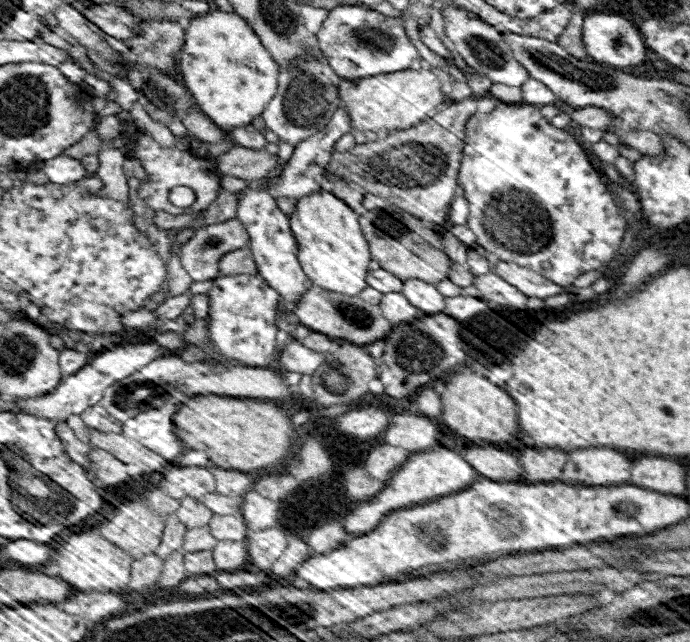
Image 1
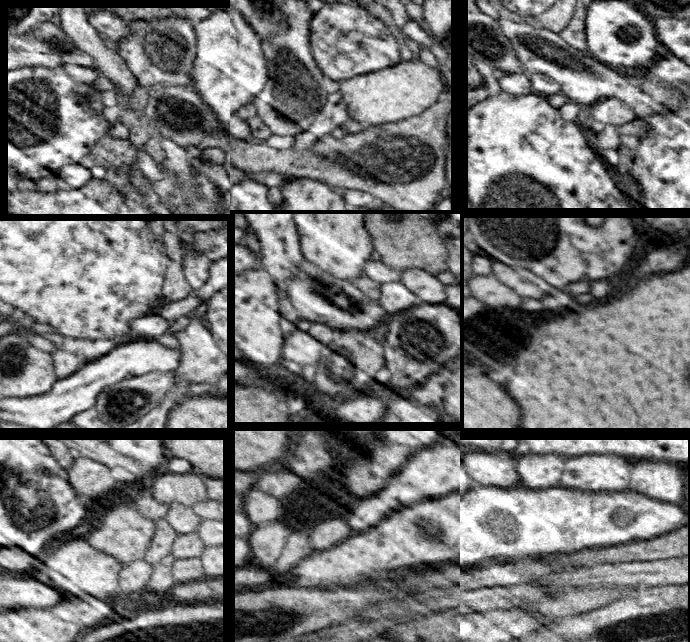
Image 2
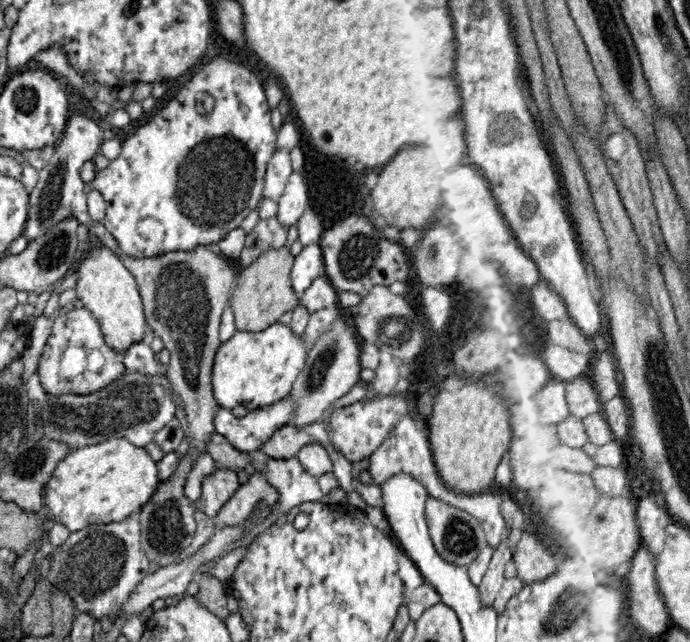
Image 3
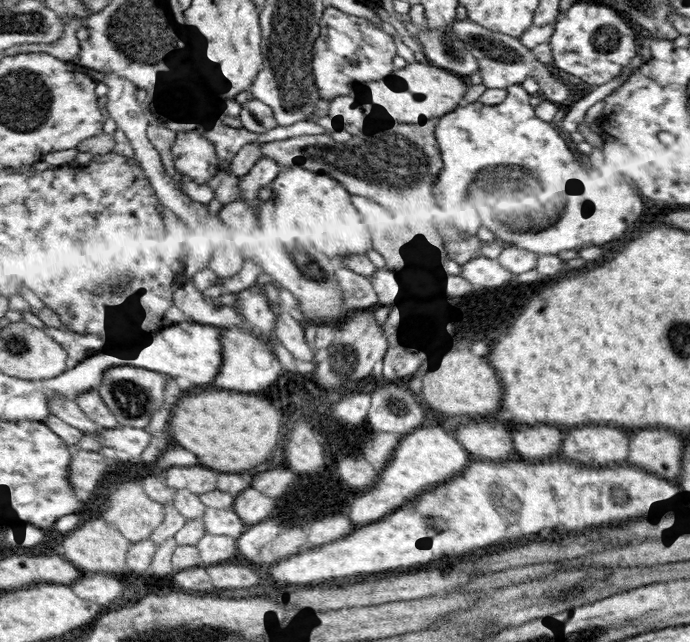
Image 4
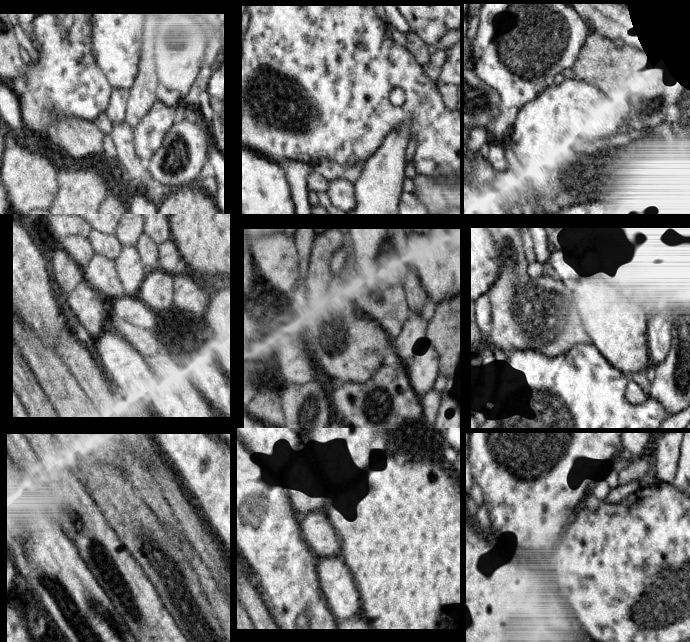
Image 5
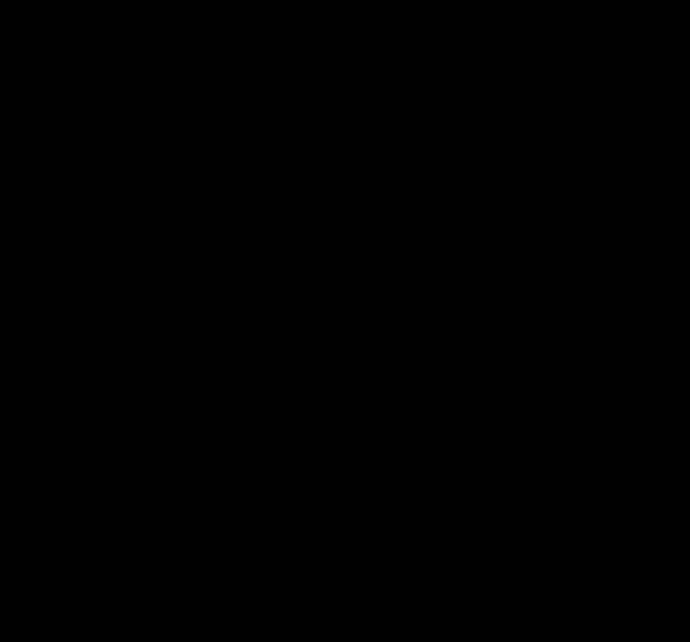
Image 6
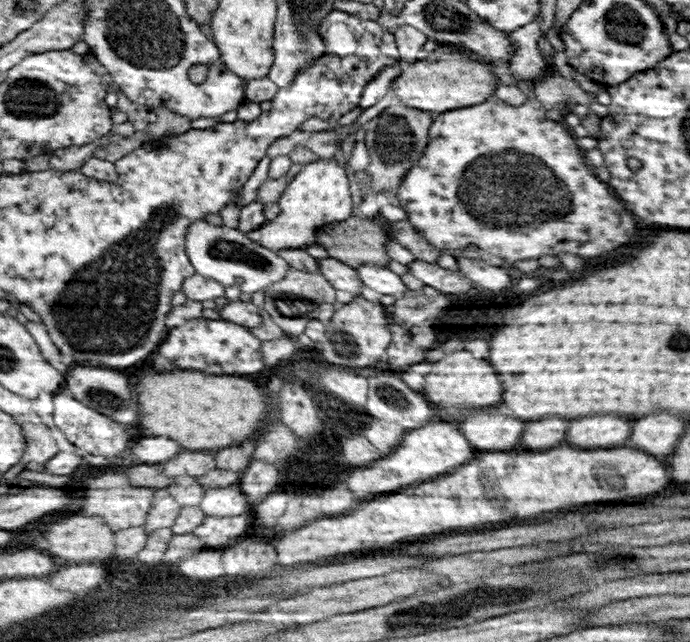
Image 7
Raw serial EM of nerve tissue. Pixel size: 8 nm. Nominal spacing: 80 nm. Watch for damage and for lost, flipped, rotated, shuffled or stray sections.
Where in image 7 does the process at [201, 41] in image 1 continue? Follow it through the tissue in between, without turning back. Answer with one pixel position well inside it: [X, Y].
[244, 26]

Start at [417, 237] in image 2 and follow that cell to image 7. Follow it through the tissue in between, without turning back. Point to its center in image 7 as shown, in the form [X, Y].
[358, 241]

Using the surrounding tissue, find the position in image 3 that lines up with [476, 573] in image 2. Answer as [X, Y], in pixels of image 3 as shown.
[560, 143]

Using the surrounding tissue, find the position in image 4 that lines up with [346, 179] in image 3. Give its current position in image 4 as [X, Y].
[492, 329]

